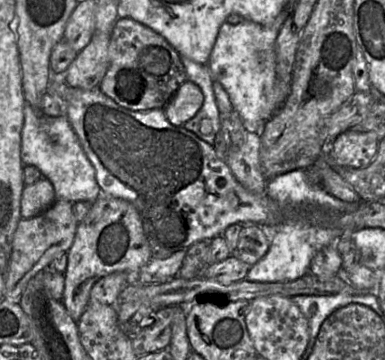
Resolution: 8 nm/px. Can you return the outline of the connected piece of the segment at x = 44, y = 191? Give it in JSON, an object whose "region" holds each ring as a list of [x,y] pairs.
{"region":[[[43,176],[35,183],[25,186],[21,195],[20,214],[30,219],[51,206],[56,200],[52,183]]]}

